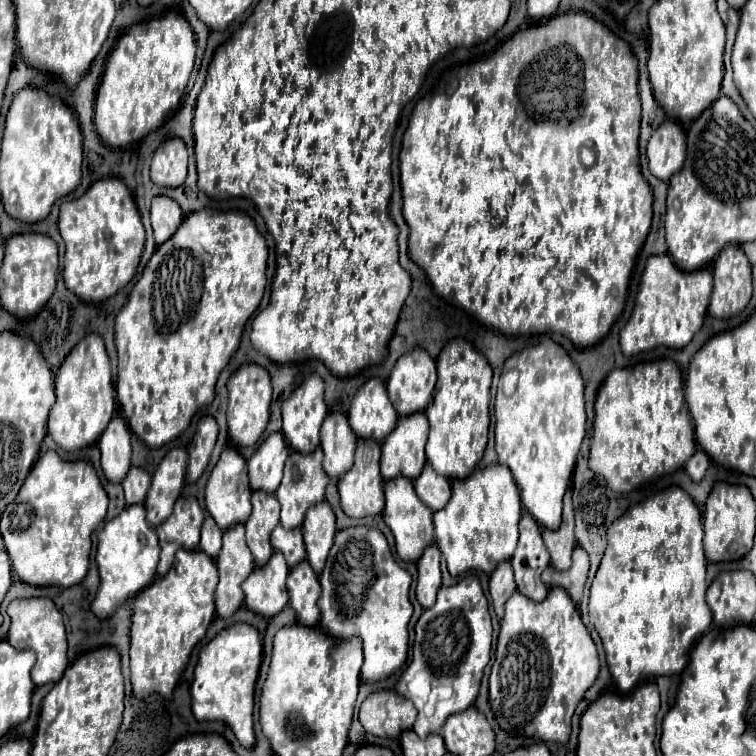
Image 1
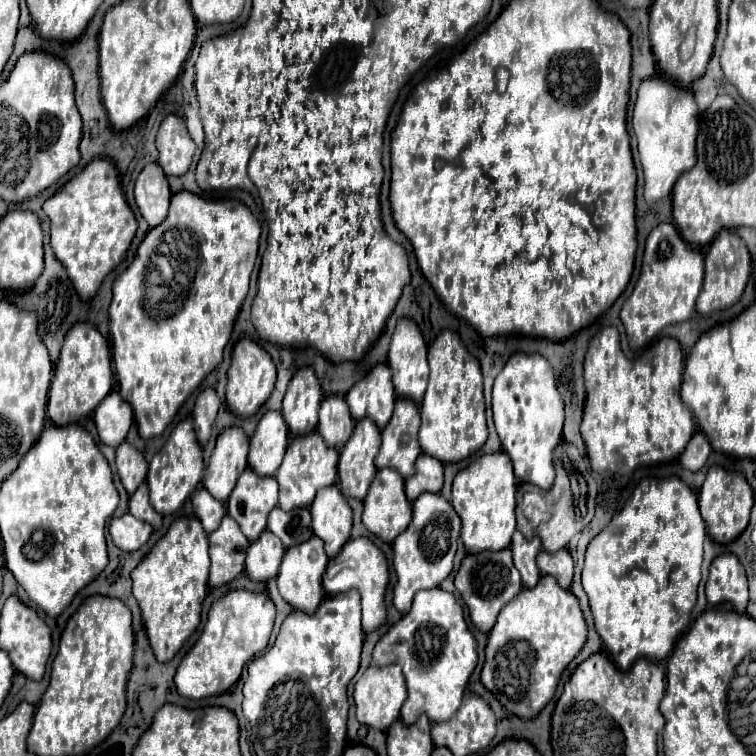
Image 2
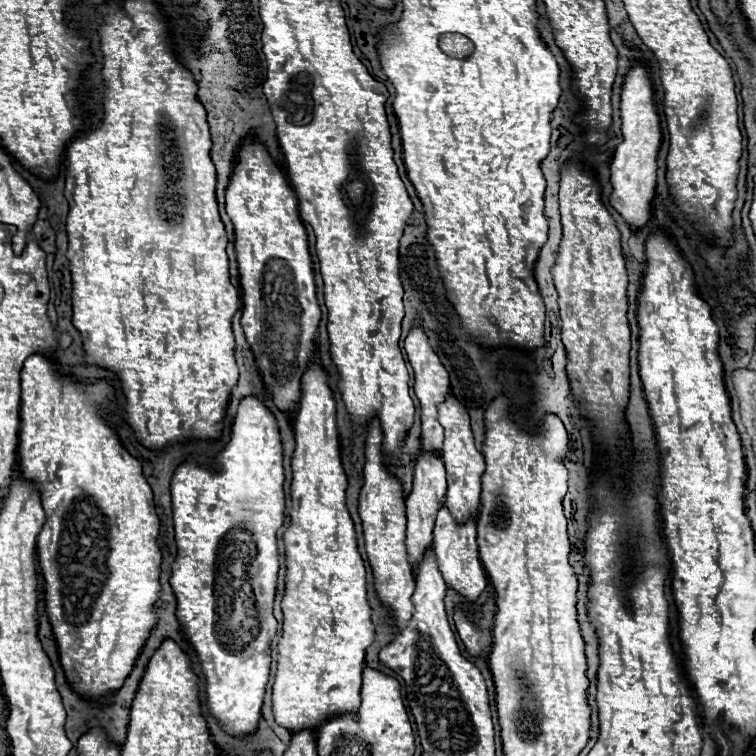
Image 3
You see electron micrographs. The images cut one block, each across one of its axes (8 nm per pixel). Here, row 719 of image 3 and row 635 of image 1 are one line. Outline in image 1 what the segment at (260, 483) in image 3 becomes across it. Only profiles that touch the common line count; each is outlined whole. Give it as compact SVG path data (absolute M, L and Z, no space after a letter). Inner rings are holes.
M232 624L218 632L198 656L194 668L194 682L190 686L192 712L196 720L222 720L226 722L242 746L254 744L252 730L252 708L254 708L254 684L258 678L262 658L260 634L250 624Z

